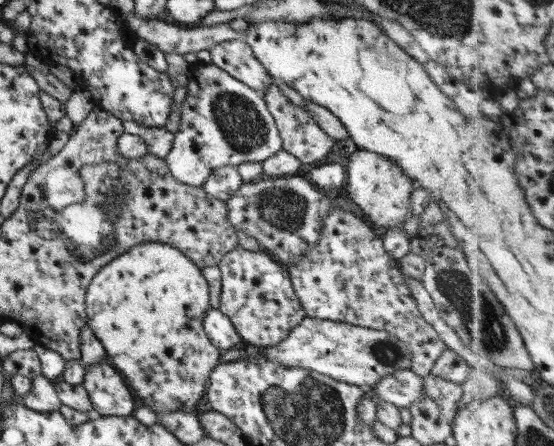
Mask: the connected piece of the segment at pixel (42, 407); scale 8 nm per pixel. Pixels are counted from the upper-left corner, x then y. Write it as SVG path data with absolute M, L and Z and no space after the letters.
M42 375L34 376L30 378L30 385L28 393L17 398L24 407L42 413L58 411L61 403L50 380Z

